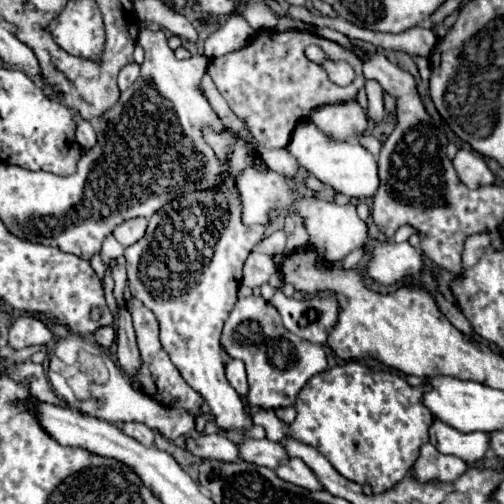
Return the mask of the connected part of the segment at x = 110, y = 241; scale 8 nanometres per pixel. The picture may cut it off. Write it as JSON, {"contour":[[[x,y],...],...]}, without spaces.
{"contour":[[[108,236],[102,244],[102,250],[100,250],[100,256],[104,260],[104,264],[108,264],[112,258],[120,258],[124,252],[124,246],[114,238],[114,236]]]}

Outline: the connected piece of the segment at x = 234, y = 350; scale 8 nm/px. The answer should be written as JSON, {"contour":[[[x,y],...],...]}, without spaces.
{"contour":[[[262,296],[240,298],[228,316],[222,332],[222,346],[230,358],[246,364],[248,374],[248,404],[266,410],[292,406],[302,386],[316,374],[326,370],[326,354],[320,344],[302,340],[288,332],[278,310]]]}

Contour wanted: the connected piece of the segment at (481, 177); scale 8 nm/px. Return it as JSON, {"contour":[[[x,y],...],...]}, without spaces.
{"contour":[[[460,148],[458,154],[454,156],[452,164],[456,168],[460,182],[466,184],[468,188],[478,188],[478,186],[486,186],[486,184],[496,182],[496,176],[490,172],[484,158],[474,150]]]}

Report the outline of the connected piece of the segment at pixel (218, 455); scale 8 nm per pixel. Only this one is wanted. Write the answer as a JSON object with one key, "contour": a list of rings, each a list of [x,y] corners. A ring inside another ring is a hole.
{"contour":[[[202,434],[186,440],[188,450],[204,460],[224,460],[224,462],[240,462],[240,452],[234,442],[220,434]]]}

